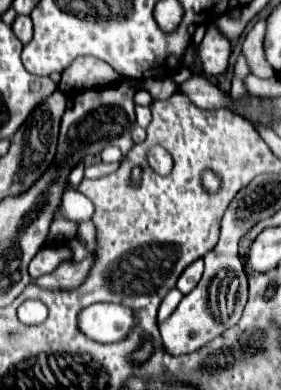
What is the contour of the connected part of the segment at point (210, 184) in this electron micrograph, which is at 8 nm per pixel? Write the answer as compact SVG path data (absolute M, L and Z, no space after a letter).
M203 172L203 188L209 192L209 194L215 194L221 186L219 182L221 178L215 174L215 172Z

